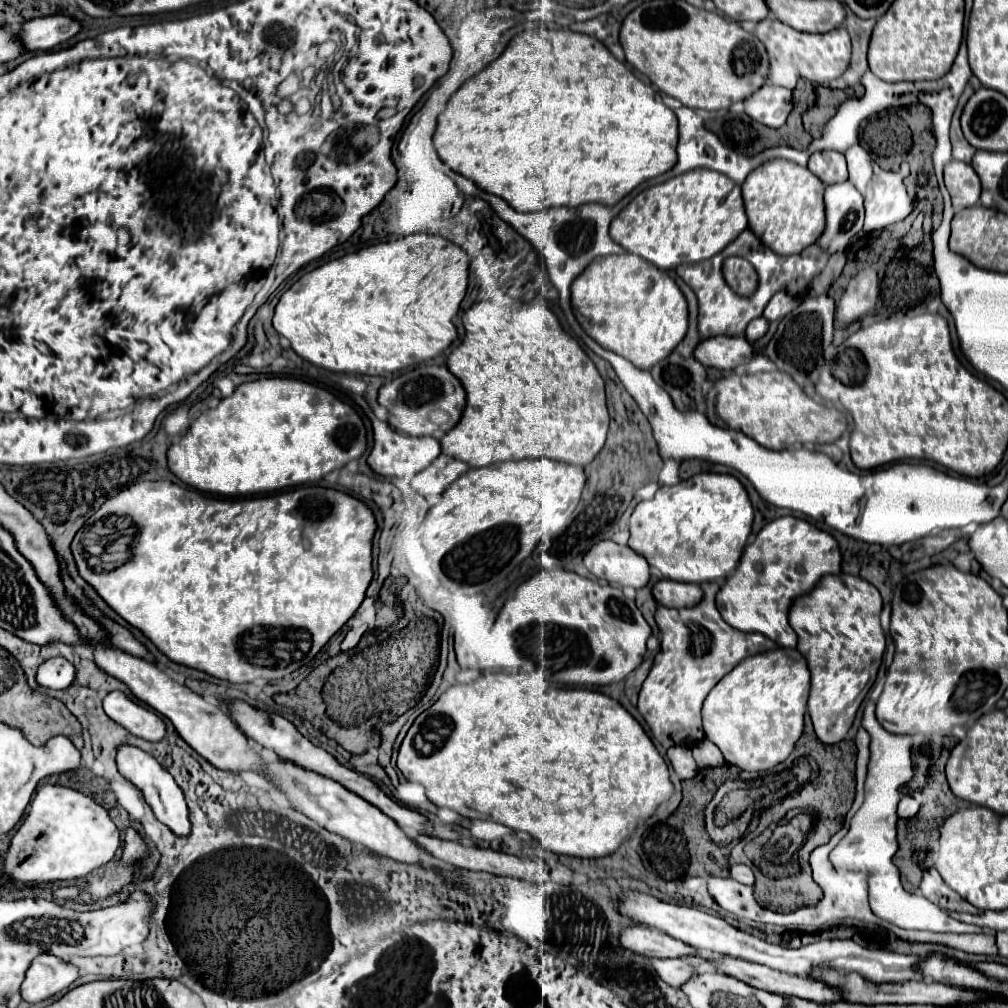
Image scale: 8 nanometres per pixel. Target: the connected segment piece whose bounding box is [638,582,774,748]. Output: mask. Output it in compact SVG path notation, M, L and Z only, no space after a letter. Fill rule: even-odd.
M718 582L700 584L704 596L690 608L664 608L656 610L656 624L660 628L660 652L654 656L654 666L642 684L638 696L638 710L652 730L654 738L664 746L692 748L704 738L700 708L706 694L726 676L740 660L750 654L766 652L774 644L760 634L738 632L728 626L716 610L714 596L720 588Z

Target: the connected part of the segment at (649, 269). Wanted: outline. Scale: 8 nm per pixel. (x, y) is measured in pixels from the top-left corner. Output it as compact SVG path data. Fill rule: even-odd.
M636 254L598 256L570 286L572 312L582 330L602 348L648 370L674 350L688 330L686 298L676 282Z

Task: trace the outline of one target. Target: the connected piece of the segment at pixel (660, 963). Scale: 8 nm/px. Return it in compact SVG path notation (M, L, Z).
M652 958L652 966L654 972L670 986L678 988L682 982L686 982L686 978L690 978L690 974L694 974L696 970L692 966L686 966L686 962L682 960L670 960L670 958Z

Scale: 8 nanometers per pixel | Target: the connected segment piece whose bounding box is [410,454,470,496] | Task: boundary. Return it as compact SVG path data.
M440 454L428 468L418 472L412 478L412 488L422 496L436 496L442 494L456 478L460 478L470 466L462 460L450 458L446 454Z

